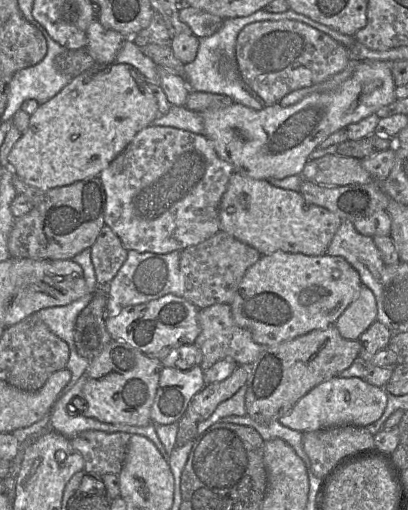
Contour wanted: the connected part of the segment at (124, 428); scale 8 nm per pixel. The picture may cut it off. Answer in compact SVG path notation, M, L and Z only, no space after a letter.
M85 374L66 393L61 394L50 412L50 429L71 438L79 432L86 430L98 430L108 433L124 432L130 435L140 435L148 438L160 452L162 457L169 461L169 454L165 451L155 427L155 424L147 426L132 426L125 424L110 424L100 422L94 418L82 414L81 393L85 383Z

